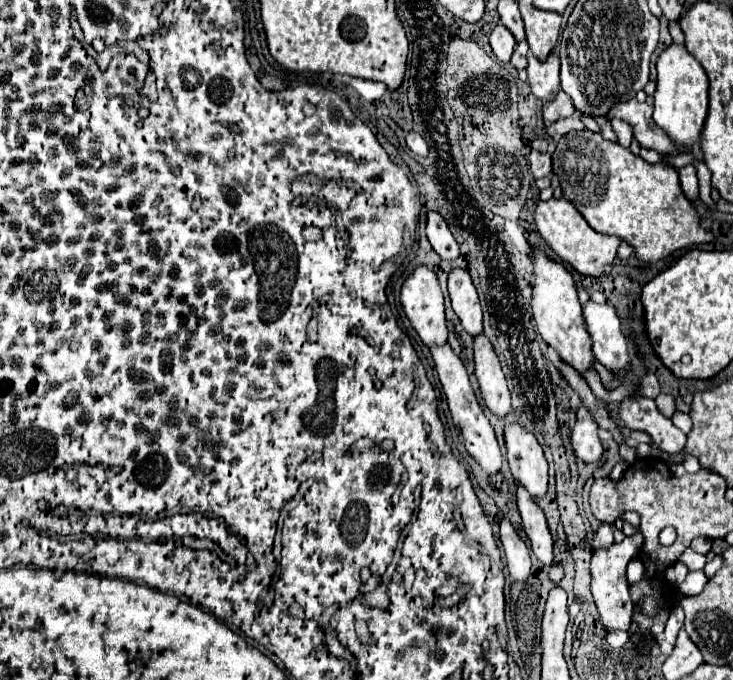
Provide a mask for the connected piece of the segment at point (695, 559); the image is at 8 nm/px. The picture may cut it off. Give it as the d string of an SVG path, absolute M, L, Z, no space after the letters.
M688 547L681 555L680 561L683 562L689 572L700 570L704 568L704 565L707 563L706 555L695 553Z

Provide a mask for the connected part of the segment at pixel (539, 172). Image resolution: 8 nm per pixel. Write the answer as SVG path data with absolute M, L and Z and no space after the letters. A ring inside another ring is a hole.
M532 149L530 155L528 155L528 163L530 163L530 171L536 179L552 175L552 157L550 157L550 153L540 153L540 151Z

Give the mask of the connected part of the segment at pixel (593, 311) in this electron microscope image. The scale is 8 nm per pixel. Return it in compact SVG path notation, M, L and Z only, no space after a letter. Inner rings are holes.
M588 301L584 305L584 319L588 325L588 333L594 341L596 359L610 371L624 371L628 367L628 343L620 331L620 319L612 305Z

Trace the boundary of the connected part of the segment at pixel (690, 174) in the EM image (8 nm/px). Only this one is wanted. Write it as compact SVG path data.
M686 165L678 169L680 173L680 183L682 183L682 191L684 195L694 201L698 197L698 179L696 179L696 167L694 165Z

